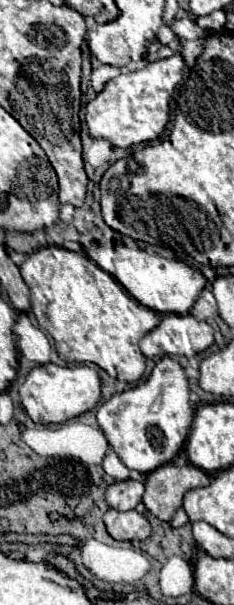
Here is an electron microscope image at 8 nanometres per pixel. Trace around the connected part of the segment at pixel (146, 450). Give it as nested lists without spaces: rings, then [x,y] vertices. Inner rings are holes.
[[[164,356],[156,362],[146,382],[116,392],[110,400],[100,404],[96,420],[118,458],[122,458],[122,464],[130,470],[148,474],[172,461],[182,449],[194,418],[194,408],[188,396],[190,388],[182,366],[170,356]]]

